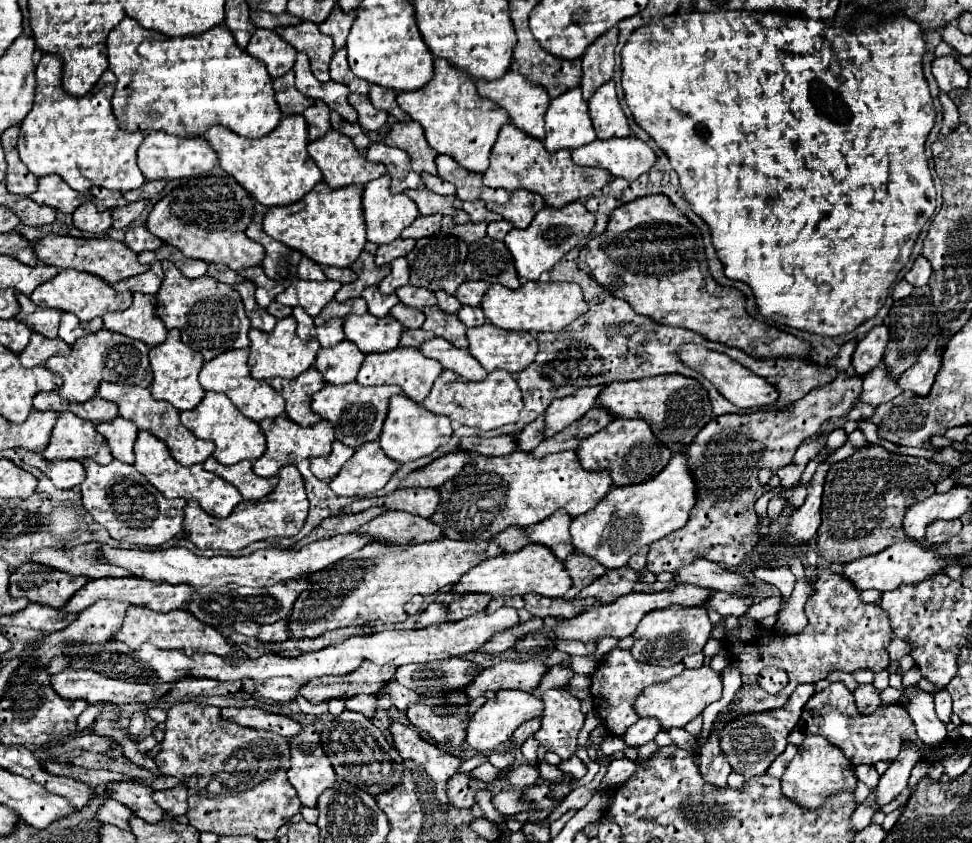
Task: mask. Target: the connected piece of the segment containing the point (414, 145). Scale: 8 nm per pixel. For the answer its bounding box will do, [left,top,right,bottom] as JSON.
[385,122,437,174]

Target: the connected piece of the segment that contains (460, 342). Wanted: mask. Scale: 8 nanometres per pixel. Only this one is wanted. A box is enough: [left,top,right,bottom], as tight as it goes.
[423,306,469,350]

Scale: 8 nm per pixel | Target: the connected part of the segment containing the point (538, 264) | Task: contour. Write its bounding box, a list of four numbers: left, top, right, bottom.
[503,202,595,282]

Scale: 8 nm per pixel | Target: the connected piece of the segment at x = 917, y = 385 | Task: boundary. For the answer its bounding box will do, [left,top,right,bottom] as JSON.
[897,338,943,396]

